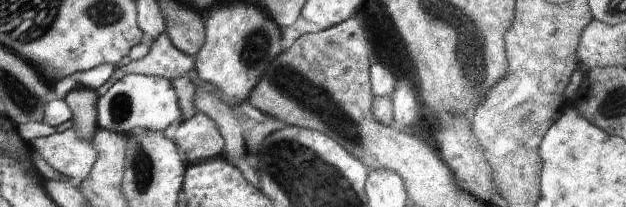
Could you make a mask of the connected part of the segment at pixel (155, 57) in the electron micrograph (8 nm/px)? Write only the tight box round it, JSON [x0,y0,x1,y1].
[96,33,195,97]

